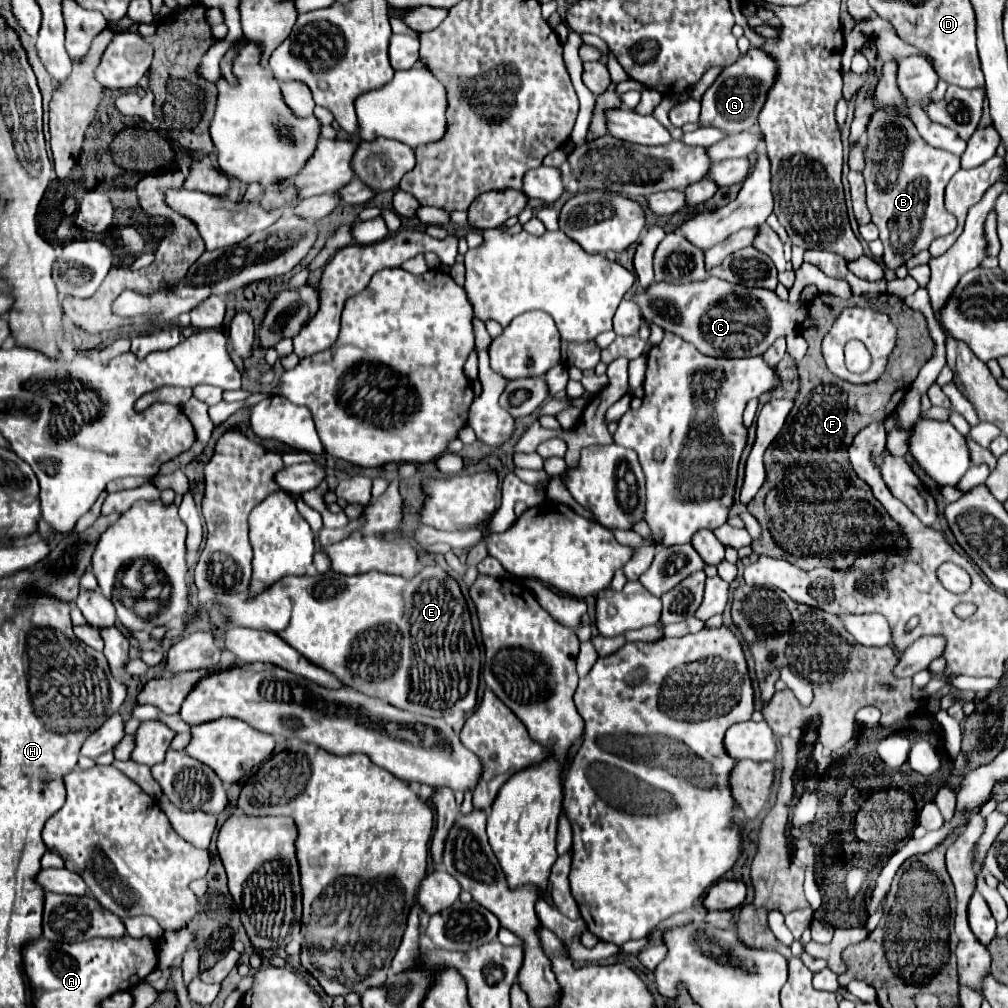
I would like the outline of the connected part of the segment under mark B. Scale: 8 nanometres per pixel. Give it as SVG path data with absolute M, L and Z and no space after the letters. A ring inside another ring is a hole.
M886 62L880 84L876 88L878 110L866 130L870 140L870 164L866 164L866 196L872 212L872 222L880 230L884 244L884 266L896 270L908 258L928 250L932 240L954 232L956 220L944 208L944 188L960 170L960 156L928 146L914 124L894 108L894 98L902 100L896 86L896 64Z

